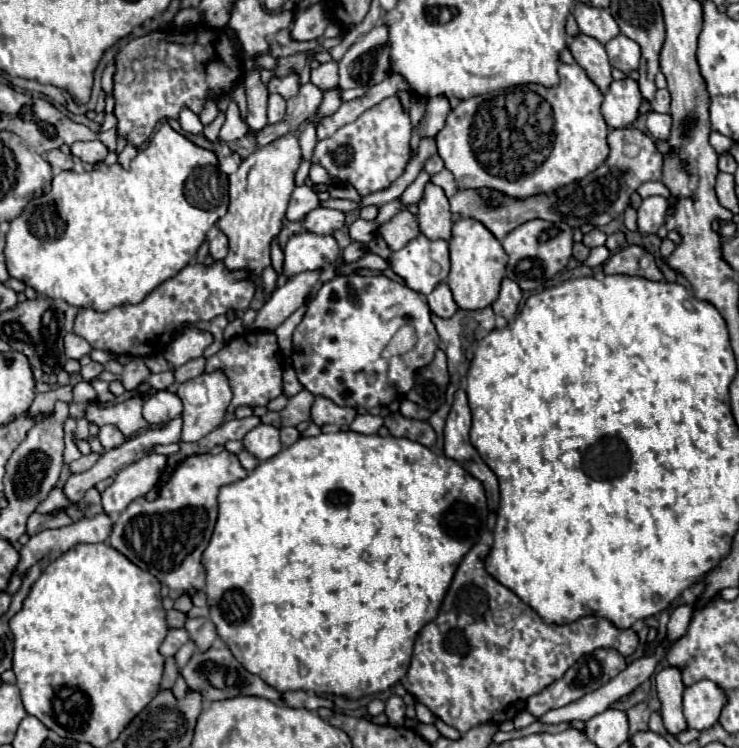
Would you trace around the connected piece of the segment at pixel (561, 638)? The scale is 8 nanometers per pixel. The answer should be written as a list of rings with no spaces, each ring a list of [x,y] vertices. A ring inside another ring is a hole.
[[[478,542],[462,558],[442,600],[438,616],[418,632],[414,656],[406,672],[408,682],[404,682],[404,688],[414,694],[420,704],[430,708],[434,716],[442,718],[458,732],[466,732],[482,722],[502,724],[506,720],[512,720],[526,708],[526,698],[542,692],[546,686],[550,686],[550,682],[562,678],[562,674],[582,654],[594,652],[598,648],[614,648],[622,656],[630,656],[640,644],[638,634],[632,628],[620,630],[602,616],[584,616],[572,624],[562,626],[550,626],[542,622],[542,618],[528,604],[518,600],[512,590],[502,586],[486,572],[484,558],[488,552],[490,546]]]

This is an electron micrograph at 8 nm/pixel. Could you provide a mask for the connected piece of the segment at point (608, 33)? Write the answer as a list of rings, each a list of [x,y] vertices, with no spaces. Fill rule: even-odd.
[[[578,2],[572,14],[580,26],[580,32],[596,38],[602,44],[606,44],[608,40],[612,40],[614,36],[620,34],[616,20],[610,16],[610,12],[606,8],[596,8],[596,6]]]

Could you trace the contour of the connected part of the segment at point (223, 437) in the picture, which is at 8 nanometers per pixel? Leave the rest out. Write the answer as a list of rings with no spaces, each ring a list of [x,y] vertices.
[[[248,416],[248,418],[242,418],[242,420],[238,420],[238,418],[228,420],[222,426],[218,426],[212,434],[208,434],[206,438],[202,438],[200,442],[194,442],[194,444],[180,442],[180,452],[174,454],[174,456],[168,456],[168,464],[170,466],[178,466],[188,456],[206,454],[210,448],[214,448],[218,444],[224,446],[228,440],[242,440],[244,434],[250,432],[252,428],[256,428],[258,424],[260,424],[258,416]]]

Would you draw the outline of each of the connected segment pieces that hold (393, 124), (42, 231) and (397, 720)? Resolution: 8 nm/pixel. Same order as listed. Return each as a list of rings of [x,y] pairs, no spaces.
[[[396,96],[384,98],[380,104],[362,112],[352,124],[340,126],[330,138],[316,144],[312,164],[320,164],[340,184],[350,184],[360,196],[388,188],[406,168],[410,160],[410,116],[402,110]]]
[[[162,122],[148,146],[138,152],[128,168],[102,166],[92,172],[60,172],[52,190],[28,202],[24,212],[10,222],[6,234],[6,266],[12,278],[32,286],[48,298],[62,298],[78,308],[106,312],[122,304],[142,302],[156,286],[178,274],[198,252],[208,230],[228,210],[228,186],[218,176],[212,150],[200,148]]]
[[[394,694],[386,700],[386,716],[388,716],[392,726],[400,726],[404,722],[404,710],[406,708],[404,708],[404,702],[400,696]]]

